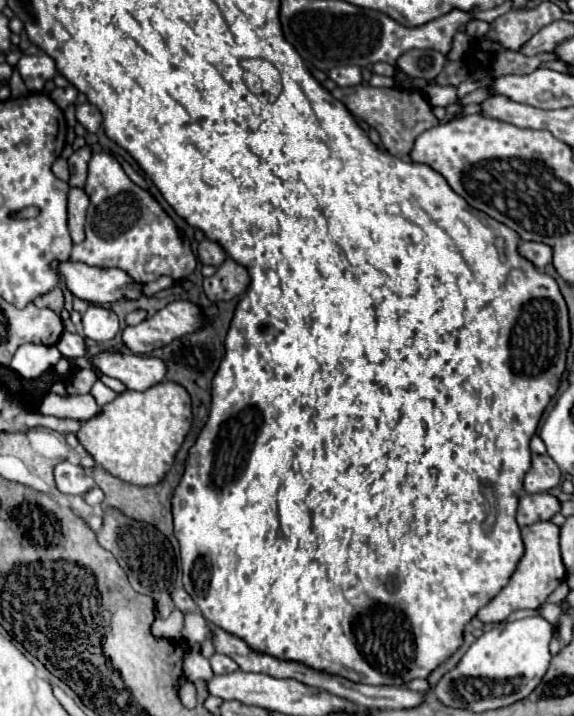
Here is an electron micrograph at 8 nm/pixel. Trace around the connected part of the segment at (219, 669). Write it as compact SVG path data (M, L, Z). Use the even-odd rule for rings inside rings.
M215 652L215 654L209 658L209 662L211 662L211 668L213 668L215 674L227 674L227 672L235 672L235 670L237 670L235 662L233 662L229 656L225 656L225 654L217 654L217 652Z

